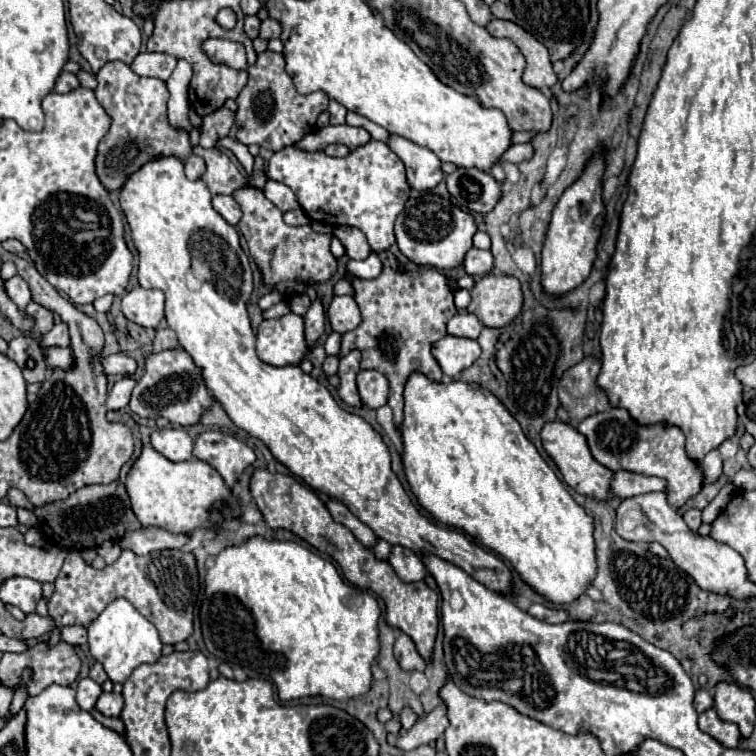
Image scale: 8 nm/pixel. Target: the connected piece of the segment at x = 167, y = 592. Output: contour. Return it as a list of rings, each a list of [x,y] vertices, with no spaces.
[[[71,550],[65,558],[65,564],[55,580],[55,592],[47,602],[49,616],[55,620],[59,628],[65,626],[83,626],[89,628],[93,620],[105,610],[109,602],[115,598],[129,600],[149,622],[159,630],[163,644],[177,644],[187,640],[193,634],[193,610],[195,600],[199,596],[199,572],[197,560],[191,552],[163,556],[163,552],[155,554],[135,554],[133,550],[123,550],[119,560],[97,570],[83,562],[77,550]]]

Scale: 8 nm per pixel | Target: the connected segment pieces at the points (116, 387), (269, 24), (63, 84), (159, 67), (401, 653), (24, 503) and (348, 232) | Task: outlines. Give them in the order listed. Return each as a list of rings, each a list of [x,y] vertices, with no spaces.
[[[123,376],[121,380],[117,380],[117,382],[113,384],[109,396],[107,396],[107,408],[109,408],[109,410],[121,410],[123,406],[127,406],[133,386],[135,386],[133,376]]]
[[[267,18],[261,22],[261,32],[259,32],[259,38],[263,40],[271,40],[271,38],[279,38],[281,34],[281,24],[273,18]]]
[[[61,72],[61,76],[59,76],[57,82],[55,82],[53,92],[69,92],[69,90],[73,90],[73,88],[77,88],[77,86],[79,86],[79,82],[77,82],[75,74],[71,74],[71,72]]]
[[[141,52],[135,56],[135,60],[129,64],[131,70],[139,76],[155,76],[161,80],[167,80],[175,68],[177,60],[169,54],[149,54]]]
[[[399,634],[395,640],[395,658],[403,670],[425,670],[425,660],[419,656],[413,640],[407,634]]]
[[[19,488],[9,490],[7,498],[9,498],[9,502],[13,502],[17,508],[29,508],[29,500],[27,500],[27,496],[25,496]]]
[[[337,226],[333,230],[333,234],[341,240],[341,244],[345,246],[345,254],[351,260],[365,260],[371,254],[367,238],[361,230],[357,230],[353,226]]]

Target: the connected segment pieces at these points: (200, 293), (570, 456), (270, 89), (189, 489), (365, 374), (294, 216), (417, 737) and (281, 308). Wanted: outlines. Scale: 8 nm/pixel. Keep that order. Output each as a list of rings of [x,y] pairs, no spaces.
[[[161,156],[149,160],[137,172],[129,174],[125,186],[119,190],[119,202],[131,228],[133,244],[139,252],[139,284],[143,288],[163,290],[167,298],[165,318],[169,328],[175,330],[179,344],[189,352],[197,366],[203,368],[211,394],[225,408],[235,426],[259,438],[271,450],[271,454],[305,484],[329,494],[335,500],[341,500],[363,524],[367,524],[377,534],[377,538],[383,538],[393,546],[405,546],[415,554],[425,552],[445,562],[453,562],[489,590],[511,596],[513,574],[499,556],[469,542],[461,530],[429,522],[429,518],[417,510],[399,478],[391,472],[389,450],[371,424],[367,424],[357,414],[345,412],[329,394],[329,390],[305,374],[299,366],[269,366],[255,354],[255,334],[247,314],[247,300],[253,292],[251,268],[249,262],[239,260],[239,234],[213,210],[207,184],[203,180],[187,180],[183,162],[177,156]]]
[[[547,422],[541,430],[541,438],[543,438],[543,448],[547,450],[547,454],[555,460],[555,464],[559,466],[565,482],[579,494],[597,498],[597,500],[607,500],[611,494],[609,482],[613,482],[615,472],[611,472],[609,468],[601,466],[591,454],[589,448],[585,444],[585,436],[581,432],[577,432],[573,426],[563,424],[563,422]]]
[[[265,50],[257,54],[257,62],[249,66],[249,82],[237,96],[237,140],[241,144],[257,144],[267,150],[281,150],[283,146],[295,144],[307,134],[315,130],[317,116],[327,110],[329,98],[321,92],[301,96],[297,94],[293,80],[285,72],[285,58],[283,54]]]
[[[143,446],[141,456],[127,474],[125,486],[131,498],[131,508],[145,528],[157,526],[173,534],[191,536],[205,524],[209,524],[207,528],[215,532],[223,530],[229,522],[239,522],[243,516],[239,498],[233,496],[233,492],[213,466],[197,458],[191,458],[187,462],[171,462],[151,446]]]
[[[361,370],[357,374],[357,388],[363,406],[379,408],[387,404],[389,396],[389,382],[387,378],[377,370]]]
[[[291,210],[291,212],[285,212],[285,224],[289,226],[303,226],[303,224],[311,224],[311,218],[303,212],[303,210]]]
[[[437,706],[431,714],[423,716],[423,720],[419,720],[413,730],[399,732],[397,738],[397,748],[401,750],[413,750],[417,746],[429,744],[431,740],[437,740],[445,728],[449,726],[449,718],[447,718],[447,706]]]
[[[281,301],[276,305],[272,306],[270,309],[263,311],[263,318],[267,319],[277,319],[281,316],[290,312],[290,305],[286,301]]]

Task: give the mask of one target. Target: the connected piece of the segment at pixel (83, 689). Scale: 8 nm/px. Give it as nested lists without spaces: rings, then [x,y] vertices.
[[[83,678],[77,684],[77,704],[83,710],[91,710],[95,706],[95,702],[99,700],[101,692],[103,690],[101,690],[101,686],[97,682],[93,682],[91,678]]]

